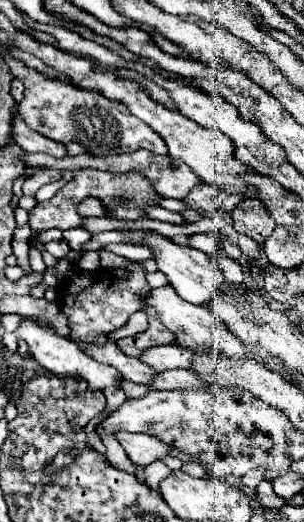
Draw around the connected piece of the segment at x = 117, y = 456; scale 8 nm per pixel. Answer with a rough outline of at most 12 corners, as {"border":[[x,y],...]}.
{"border":[[104,435],[108,461],[118,469],[128,469],[140,477],[140,467],[136,467],[116,437]]}

